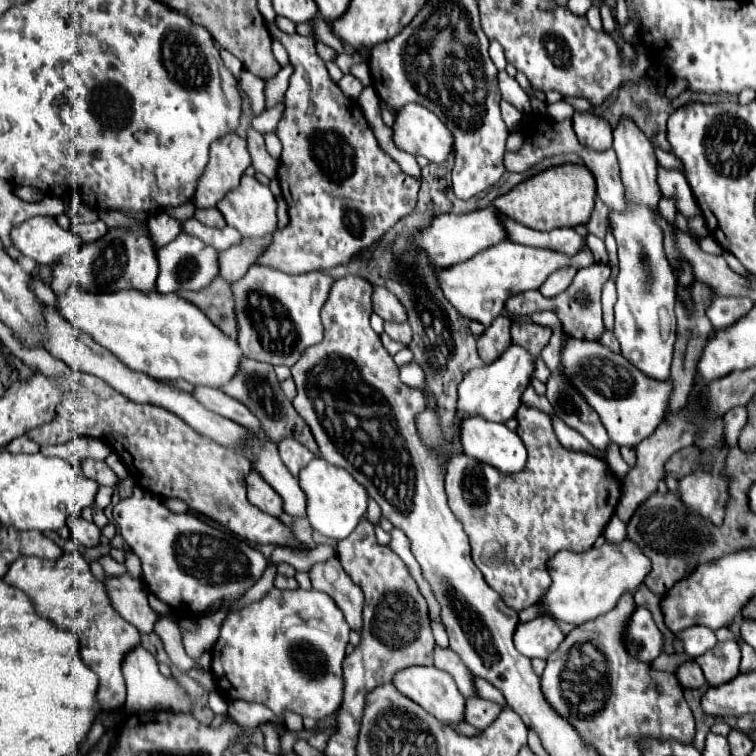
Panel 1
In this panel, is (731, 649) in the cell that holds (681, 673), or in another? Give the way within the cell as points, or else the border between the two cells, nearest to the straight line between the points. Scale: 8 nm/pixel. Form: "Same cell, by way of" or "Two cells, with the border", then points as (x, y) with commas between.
Two cells, with the border (695, 659), (695, 662), (699, 664), (701, 670), (703, 671), (706, 683)

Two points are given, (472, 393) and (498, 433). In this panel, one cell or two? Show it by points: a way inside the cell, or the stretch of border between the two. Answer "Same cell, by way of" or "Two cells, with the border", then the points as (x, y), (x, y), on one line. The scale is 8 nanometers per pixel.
Two cells, with the border (460, 442), (460, 423), (465, 418), (470, 418), (470, 416), (482, 416), (485, 420), (488, 420), (489, 422), (505, 423)

